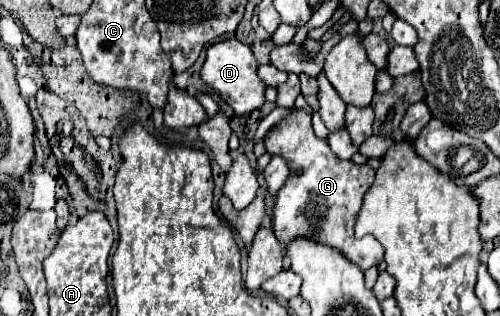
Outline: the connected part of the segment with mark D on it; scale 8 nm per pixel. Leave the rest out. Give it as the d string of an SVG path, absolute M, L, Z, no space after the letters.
M230 38L230 40L222 40L218 44L212 44L206 52L206 62L204 62L204 68L200 72L200 78L202 82L206 82L208 86L212 86L222 100L226 100L234 112L238 116L242 114L248 114L252 110L258 110L262 108L264 104L264 90L266 90L266 84L264 80L260 80L258 76L258 62L256 62L256 56L254 52L250 50L250 46L242 44L240 40L236 38Z

